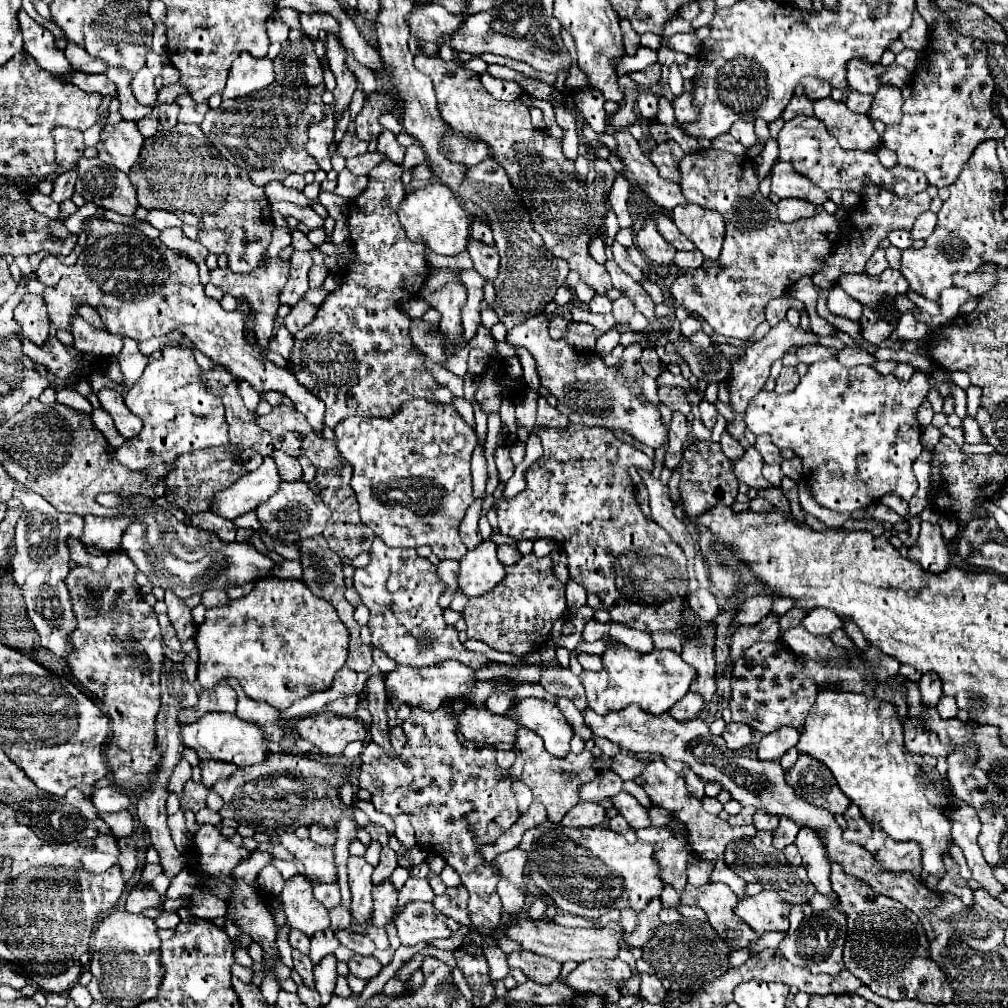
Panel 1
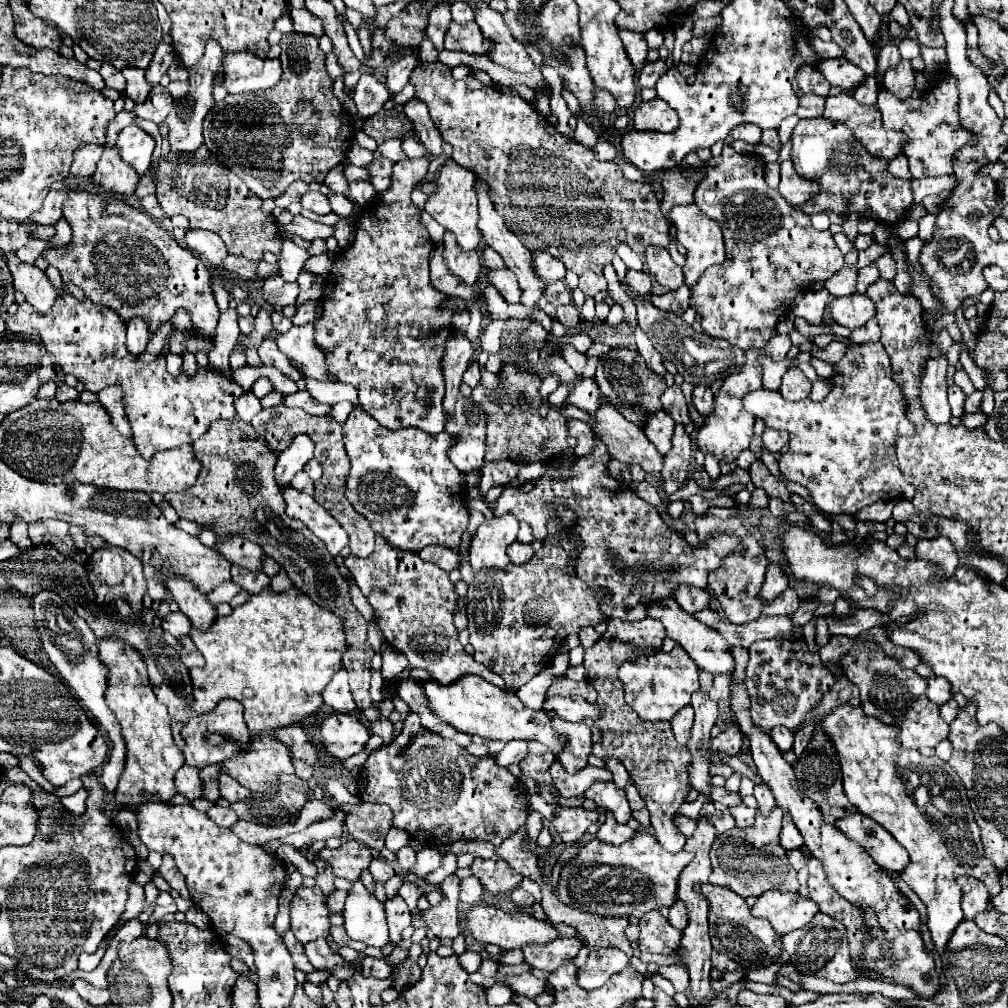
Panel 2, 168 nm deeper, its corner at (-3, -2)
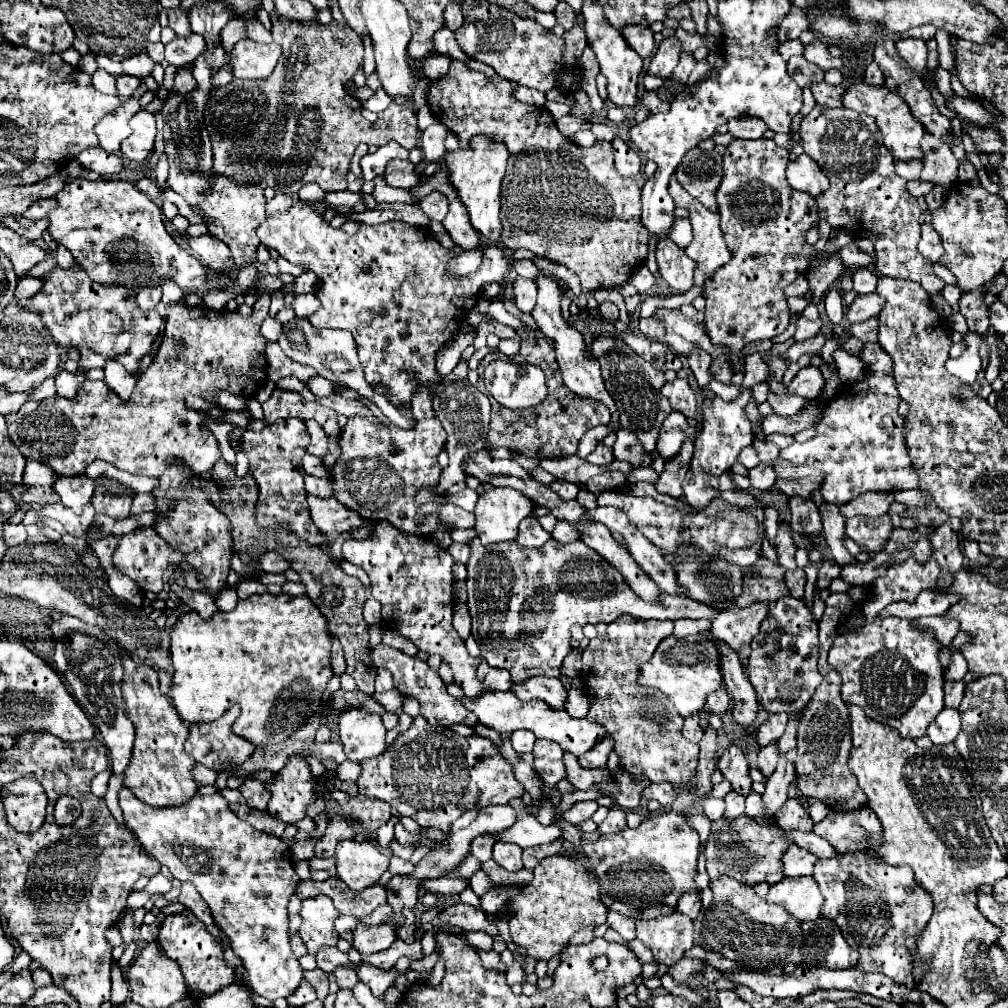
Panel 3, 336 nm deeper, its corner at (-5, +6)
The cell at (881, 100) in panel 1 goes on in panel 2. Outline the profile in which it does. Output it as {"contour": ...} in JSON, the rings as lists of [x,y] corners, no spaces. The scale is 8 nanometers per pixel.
{"contour":[[[900,60],[896,66],[886,70],[884,88],[890,90],[900,100],[906,100],[912,96],[916,88],[916,70],[912,68],[910,60]]]}

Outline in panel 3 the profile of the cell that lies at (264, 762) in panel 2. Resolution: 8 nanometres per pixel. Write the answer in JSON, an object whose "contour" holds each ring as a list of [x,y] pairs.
{"contour":[[[290,756],[282,770],[274,772],[266,790],[270,792],[268,810],[282,822],[296,822],[306,816],[308,802],[314,800],[316,778],[302,756]]]}

